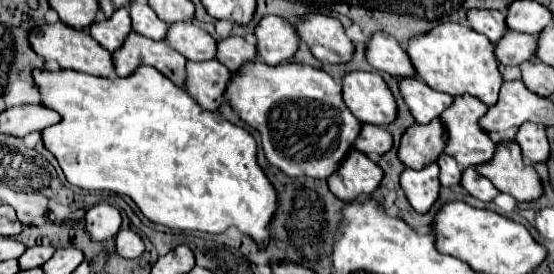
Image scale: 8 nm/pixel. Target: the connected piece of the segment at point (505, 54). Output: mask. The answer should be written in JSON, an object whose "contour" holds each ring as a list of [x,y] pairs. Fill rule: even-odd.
{"contour":[[[507,31],[495,43],[495,57],[503,65],[519,65],[525,59],[533,57],[535,43],[537,43],[535,35],[527,35],[527,33],[519,33],[519,31]]]}

